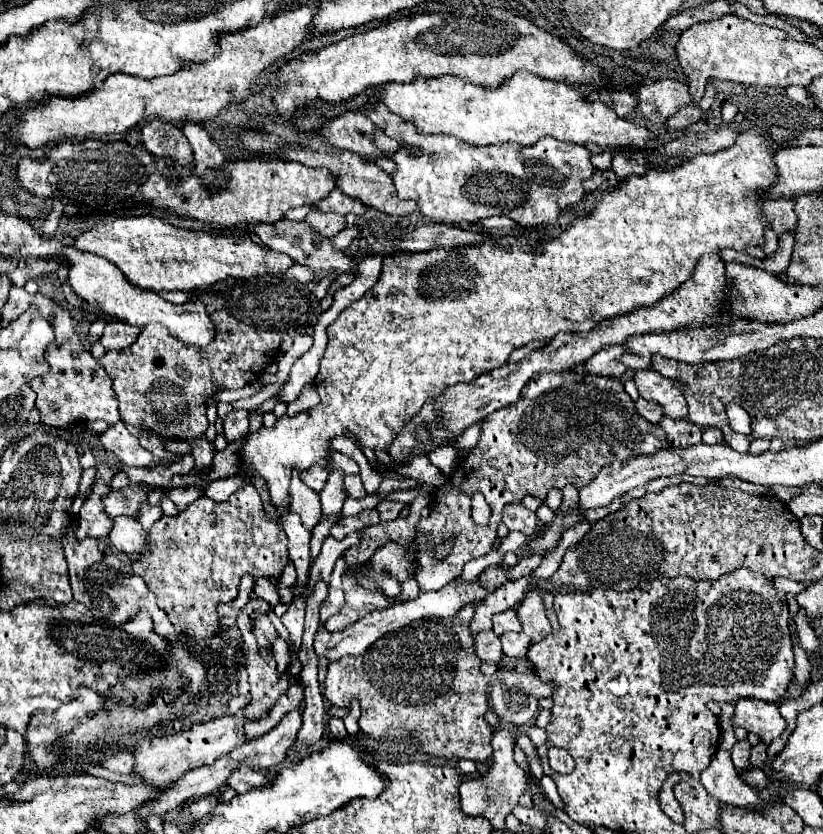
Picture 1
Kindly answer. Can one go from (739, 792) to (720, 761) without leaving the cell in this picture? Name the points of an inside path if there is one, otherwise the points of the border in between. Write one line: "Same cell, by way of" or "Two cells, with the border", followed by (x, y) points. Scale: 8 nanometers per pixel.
Same cell, by way of (728, 776)

